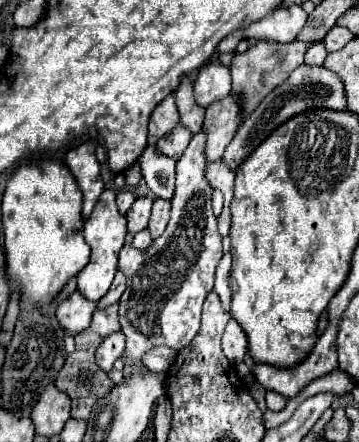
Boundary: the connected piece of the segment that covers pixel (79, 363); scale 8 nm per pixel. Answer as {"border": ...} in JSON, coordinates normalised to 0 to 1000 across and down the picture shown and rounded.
{"border":[[[304,692],[298,701],[265,701],[253,738],[248,738],[242,747],[231,747],[231,756],[214,756],[214,760],[209,760],[209,796],[187,805],[181,828],[170,833],[170,842],[164,842],[164,851],[159,851],[153,873],[159,873],[164,882],[175,882],[175,887],[198,900],[198,910],[203,910],[198,932],[203,932],[203,946],[214,946],[214,950],[237,950],[237,955],[242,955],[248,941],[253,941],[259,919],[265,919],[276,905],[287,905],[287,896],[298,896],[298,891],[320,878],[320,869],[304,860],[298,842],[287,842],[287,837],[265,824],[265,792],[270,792],[270,783],[287,774],[292,760],[304,760],[309,751],[326,751],[326,747],[331,747],[326,692]]]}

